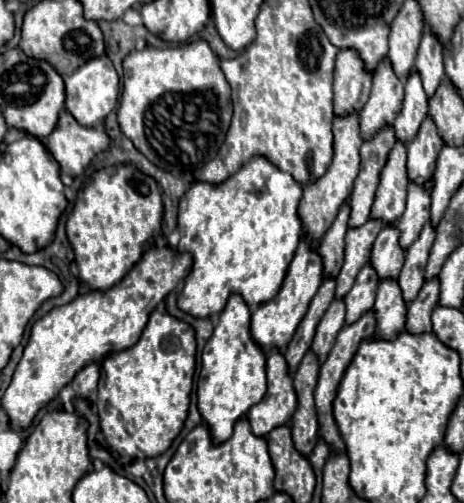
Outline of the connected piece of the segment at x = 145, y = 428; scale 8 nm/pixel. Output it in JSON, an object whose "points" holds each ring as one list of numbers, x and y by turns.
{"points":[[153,312,139,342,127,350,109,354,101,362,103,390,99,396,99,428,105,444,137,460,161,456,183,428,189,410,189,394,195,374,195,332,189,324,161,312]]}

